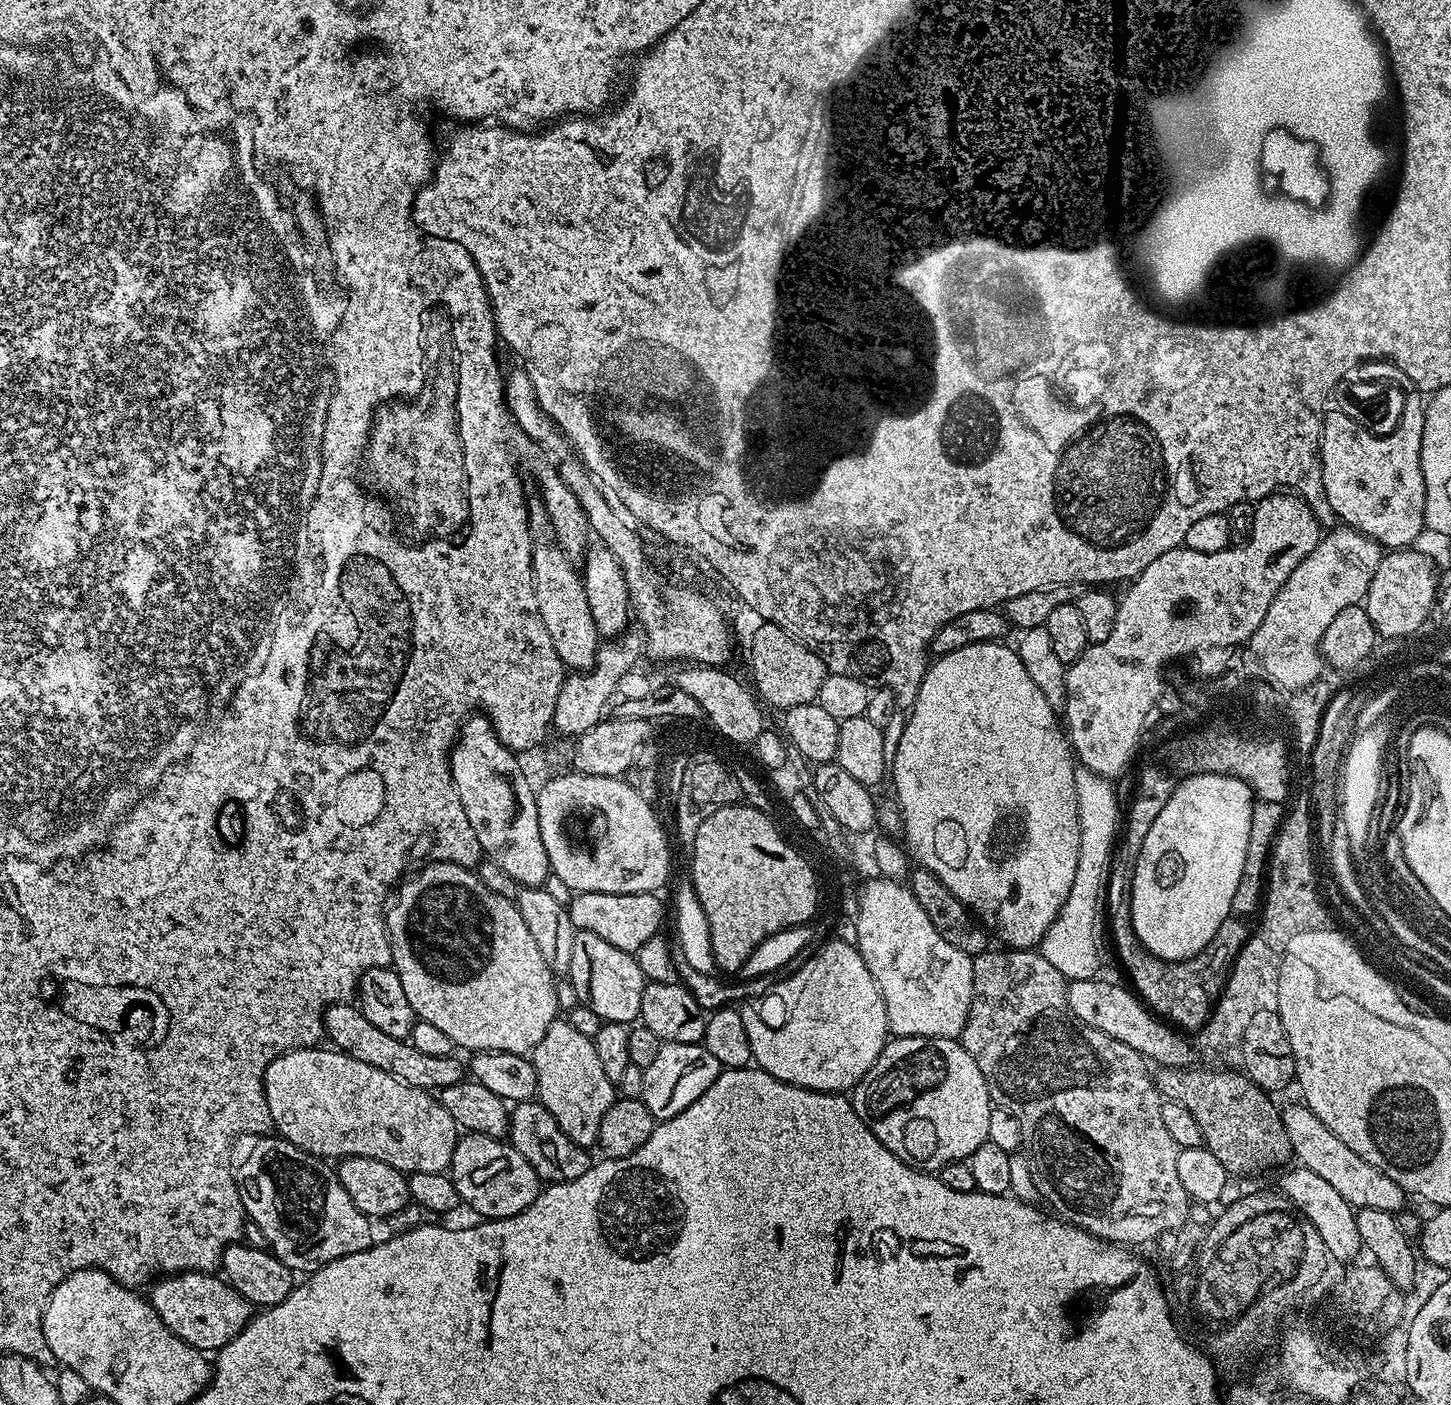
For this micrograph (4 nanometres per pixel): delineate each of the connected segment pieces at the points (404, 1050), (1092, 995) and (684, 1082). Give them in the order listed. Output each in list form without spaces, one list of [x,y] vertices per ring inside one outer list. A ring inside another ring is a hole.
[[[352,1002],[331,1004],[324,1011],[324,1035],[339,1051],[346,1053],[347,1056],[358,1058],[358,1062],[366,1062],[370,1066],[378,1066],[378,1070],[386,1070],[386,1074],[390,1074],[395,1080],[400,1080],[404,1084],[409,1084],[415,1088],[439,1090],[446,1086],[459,1084],[466,1076],[465,1065],[463,1068],[456,1061],[457,1057],[455,1055],[422,1054],[420,1051],[414,1050],[414,1046],[410,1042],[405,1042],[398,1038],[390,1038],[390,1034],[385,1034],[383,1030],[378,1030],[378,1026],[372,1025],[371,1022],[366,1022],[366,1014],[362,1014],[359,1007]]]
[[[1100,979],[1074,980],[1069,983],[1068,1008],[1079,1020],[1086,1022],[1086,1026],[1102,1030],[1110,1038],[1118,1038],[1118,1042],[1126,1042],[1126,1046],[1138,1050],[1149,1061],[1157,1060],[1157,1065],[1182,1068],[1193,1063],[1192,1048],[1183,1040],[1184,1036],[1157,1019],[1135,991],[1127,988],[1127,992],[1120,984]]]
[[[661,1043],[654,1062],[644,1068],[640,1099],[656,1121],[669,1120],[682,1114],[690,1102],[702,1098],[702,1094],[706,1094],[706,1090],[710,1090],[712,1083],[720,1077],[721,1071],[718,1058],[714,1058],[714,1054],[710,1054],[703,1043]]]

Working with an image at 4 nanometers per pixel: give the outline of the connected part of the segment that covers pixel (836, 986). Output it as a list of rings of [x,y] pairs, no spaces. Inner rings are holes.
[[[835,938],[829,939],[829,944],[824,944],[793,976],[788,976],[780,985],[777,986],[776,992],[784,1000],[789,1000],[788,1017],[784,1020],[784,1025],[781,1028],[775,1028],[772,1024],[767,1024],[754,1009],[750,1003],[744,1002],[739,1005],[740,1013],[742,1014],[742,1023],[746,1025],[746,1038],[750,1038],[750,1050],[755,1067],[760,1068],[766,1074],[770,1074],[774,1078],[778,1078],[787,1084],[793,1084],[799,1088],[809,1088],[812,1092],[838,1092],[841,1094],[847,1093],[855,1088],[857,1082],[866,1074],[866,1070],[870,1070],[870,1066],[874,1066],[874,1062],[878,1058],[878,1054],[882,1054],[885,1044],[890,1039],[888,1031],[888,1019],[886,1018],[886,1006],[882,994],[878,990],[878,986],[874,982],[874,978],[870,974],[870,970],[866,970],[866,962],[862,962],[862,954],[857,950],[855,943],[848,943],[844,940]]]

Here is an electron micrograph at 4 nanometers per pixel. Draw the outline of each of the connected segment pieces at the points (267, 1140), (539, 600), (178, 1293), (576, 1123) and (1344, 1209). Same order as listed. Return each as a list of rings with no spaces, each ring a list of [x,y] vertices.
[[[276,1134],[261,1135],[253,1144],[256,1145],[249,1150],[248,1157],[241,1164],[239,1161],[235,1169],[236,1189],[242,1198],[245,1217],[251,1223],[252,1220],[256,1223],[257,1230],[264,1235],[263,1243],[273,1256],[278,1257],[287,1268],[291,1268],[293,1273],[311,1274],[338,1258],[346,1258],[346,1254],[358,1254],[372,1247],[373,1221],[364,1216],[362,1210],[354,1206],[354,1202],[350,1202],[350,1194],[346,1194],[335,1171],[321,1157],[303,1152],[298,1146]]]
[[[543,503],[529,505],[529,527],[532,529],[532,577],[538,614],[565,669],[588,671],[596,664],[600,637],[590,613],[581,573],[577,567],[575,570],[571,557],[555,541],[552,522]]]
[[[177,1272],[165,1275],[156,1285],[151,1285],[150,1299],[162,1322],[175,1336],[182,1338],[205,1354],[215,1354],[225,1348],[231,1340],[252,1321],[254,1305],[238,1290],[234,1290],[227,1279],[211,1272]]]
[[[557,1018],[546,1030],[542,1042],[532,1049],[530,1059],[534,1066],[534,1074],[538,1078],[536,1096],[540,1104],[554,1114],[554,1122],[578,1146],[591,1149],[598,1138],[598,1126],[602,1126],[602,1118],[606,1110],[618,1098],[617,1085],[606,1078],[598,1059],[598,1050],[594,1050],[592,1037],[578,1034],[567,1019]]]
[[[1299,1166],[1289,1167],[1279,1174],[1281,1174],[1279,1191],[1311,1222],[1314,1230],[1318,1230],[1318,1235],[1321,1236],[1333,1261],[1352,1260],[1362,1252],[1356,1209],[1346,1202],[1346,1198],[1342,1198],[1342,1194],[1338,1194],[1338,1190],[1334,1190],[1334,1186],[1330,1186],[1330,1182],[1318,1178],[1314,1170],[1306,1170]]]

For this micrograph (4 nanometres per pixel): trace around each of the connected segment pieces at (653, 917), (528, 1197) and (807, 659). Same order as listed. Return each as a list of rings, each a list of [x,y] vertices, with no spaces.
[[[582,892],[573,895],[566,905],[573,928],[581,932],[598,934],[610,946],[618,946],[618,950],[626,950],[633,954],[648,939],[661,935],[664,924],[664,904],[655,892],[642,894],[598,894]]]
[[[477,1132],[461,1135],[457,1139],[450,1175],[461,1201],[469,1204],[480,1215],[477,1217],[484,1220],[510,1218],[526,1210],[542,1190],[540,1176],[534,1174],[530,1162],[526,1162],[526,1158],[522,1158],[522,1154],[518,1154],[511,1143]]]
[[[760,622],[757,625],[748,640],[748,668],[752,671],[750,684],[755,695],[767,707],[769,704],[779,710],[819,701],[822,682],[830,674],[824,659],[777,624]]]

